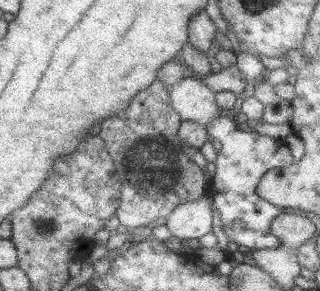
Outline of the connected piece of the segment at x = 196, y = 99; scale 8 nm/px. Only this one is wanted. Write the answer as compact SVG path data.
M187 76L170 89L171 101L182 121L193 121L207 128L225 112L217 103L216 92L202 79Z

